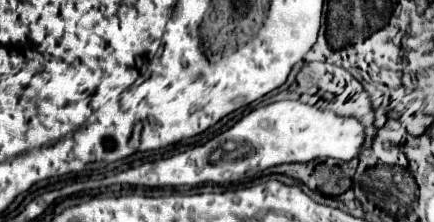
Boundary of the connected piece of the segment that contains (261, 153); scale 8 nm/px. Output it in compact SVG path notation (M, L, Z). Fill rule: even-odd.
M276 101L266 107L250 111L234 127L216 135L204 145L179 151L174 157L144 163L103 179L76 180L60 189L45 192L42 199L46 204L82 191L128 184L144 188L196 187L205 183L218 185L233 184L243 179L253 181L264 169L282 163L306 163L316 157L334 157L350 161L358 155L364 143L364 129L358 119L336 117L334 113L320 111L316 107L298 101Z

